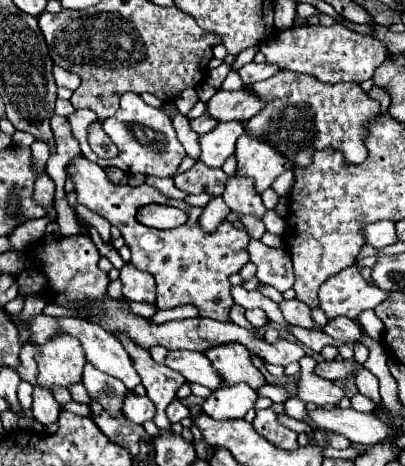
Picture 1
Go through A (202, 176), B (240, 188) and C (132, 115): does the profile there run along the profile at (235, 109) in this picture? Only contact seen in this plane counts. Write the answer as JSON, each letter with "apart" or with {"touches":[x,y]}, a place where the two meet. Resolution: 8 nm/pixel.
{"A":"apart","B":"apart","C":"apart"}

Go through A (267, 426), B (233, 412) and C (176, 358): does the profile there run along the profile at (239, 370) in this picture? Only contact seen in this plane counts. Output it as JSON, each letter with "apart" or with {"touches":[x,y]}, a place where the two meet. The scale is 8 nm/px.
{"A":"apart","B":{"touches":[241,383]},"C":{"touches":[213,369]}}

